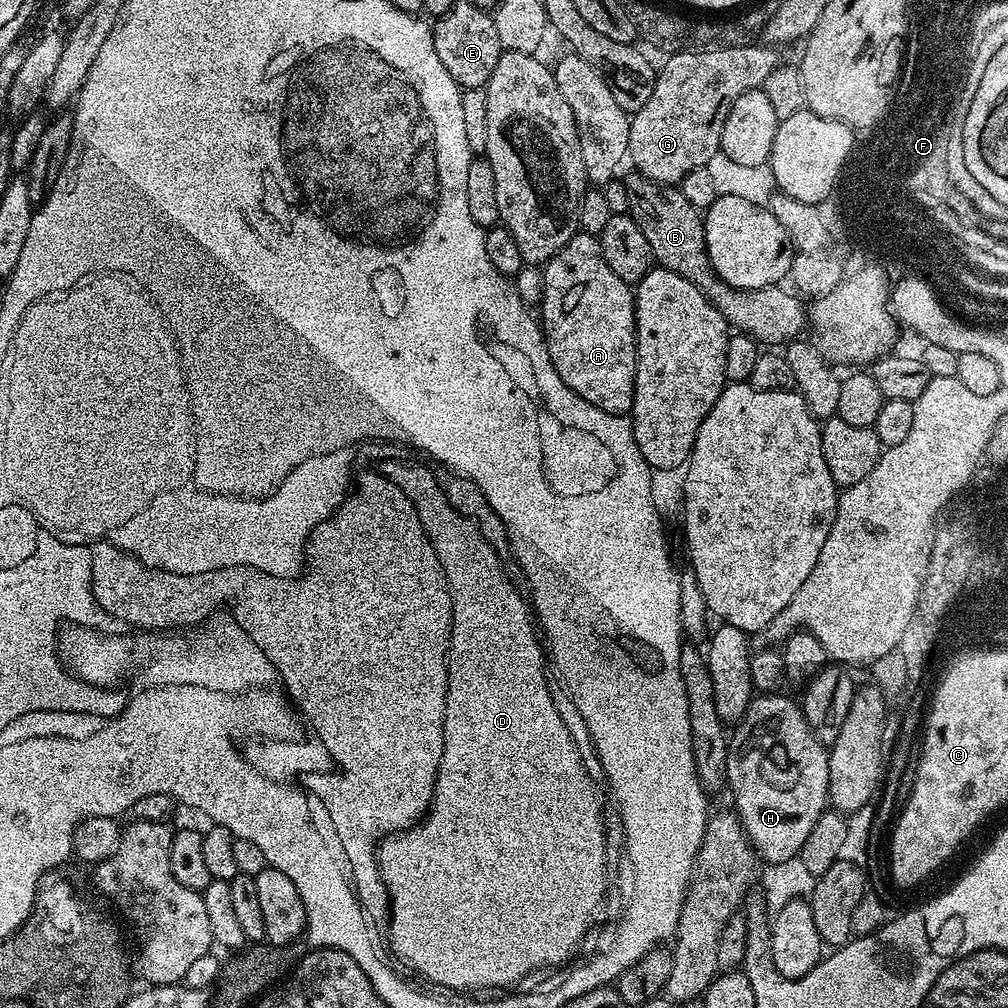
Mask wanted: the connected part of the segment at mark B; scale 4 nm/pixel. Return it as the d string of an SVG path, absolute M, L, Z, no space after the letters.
M630 172L622 181L629 198L629 215L645 235L655 263L681 274L682 278L698 286L733 329L751 336L764 346L783 345L797 339L803 328L805 331L806 308L800 305L802 300L799 295L791 296L784 286L732 288L721 279L706 253L703 215L687 201L679 187L654 183L637 172Z

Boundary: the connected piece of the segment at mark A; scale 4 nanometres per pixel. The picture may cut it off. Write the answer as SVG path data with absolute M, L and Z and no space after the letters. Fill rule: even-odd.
M577 231L558 254L549 258L542 271L544 293L538 304L541 309L538 316L542 321L550 362L554 362L558 378L562 378L574 394L586 398L590 406L598 406L598 410L606 410L610 414L628 416L636 389L636 298L633 289L625 280L618 278L610 266L606 266L599 239L589 232Z

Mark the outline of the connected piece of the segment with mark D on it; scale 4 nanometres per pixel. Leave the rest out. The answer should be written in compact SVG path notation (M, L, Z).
M395 480L394 486L398 486L402 494L411 499L423 530L434 546L434 554L438 554L438 562L450 590L452 637L448 643L448 683L444 689L444 745L441 747L442 758L438 766L432 804L422 822L417 822L413 828L390 833L380 841L376 850L382 882L388 891L386 939L392 943L393 954L402 963L409 964L418 975L425 976L428 984L441 984L446 990L457 988L460 991L457 993L460 994L467 993L464 992L467 988L508 990L511 989L508 988L511 984L518 983L523 976L528 976L539 968L555 969L557 966L567 965L573 959L576 950L571 945L592 918L600 900L600 892L603 891L603 841L600 837L599 809L591 784L588 784L581 768L584 762L576 759L578 749L574 747L574 741L568 739L570 730L566 730L566 722L562 722L558 709L554 706L554 698L550 698L549 673L544 672L546 652L542 647L529 601L520 597L519 590L504 573L504 564L500 561L501 553L492 548L490 542L478 532L476 525L450 506L436 480Z

